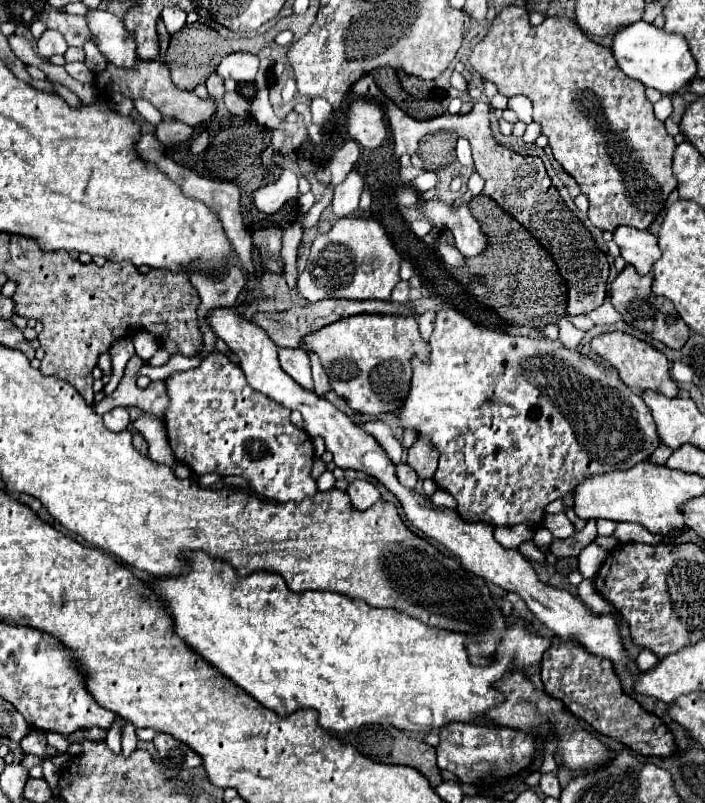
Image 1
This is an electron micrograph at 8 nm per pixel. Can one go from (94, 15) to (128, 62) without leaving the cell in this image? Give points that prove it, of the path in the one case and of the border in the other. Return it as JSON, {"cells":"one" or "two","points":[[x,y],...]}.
{"cells":"one","points":[[128,60]]}

